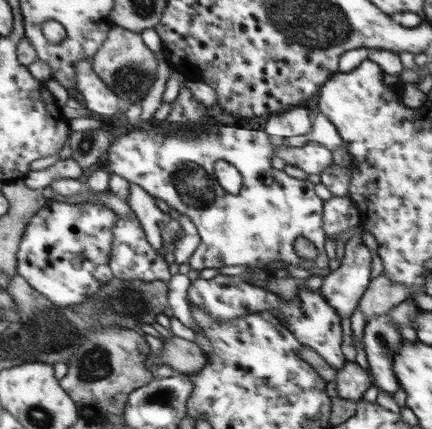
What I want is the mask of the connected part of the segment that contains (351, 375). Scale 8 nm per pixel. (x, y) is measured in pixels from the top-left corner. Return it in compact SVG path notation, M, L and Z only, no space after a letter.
M347 362L345 367L338 369L336 383L339 397L358 402L371 387L372 380L369 373L357 362Z

